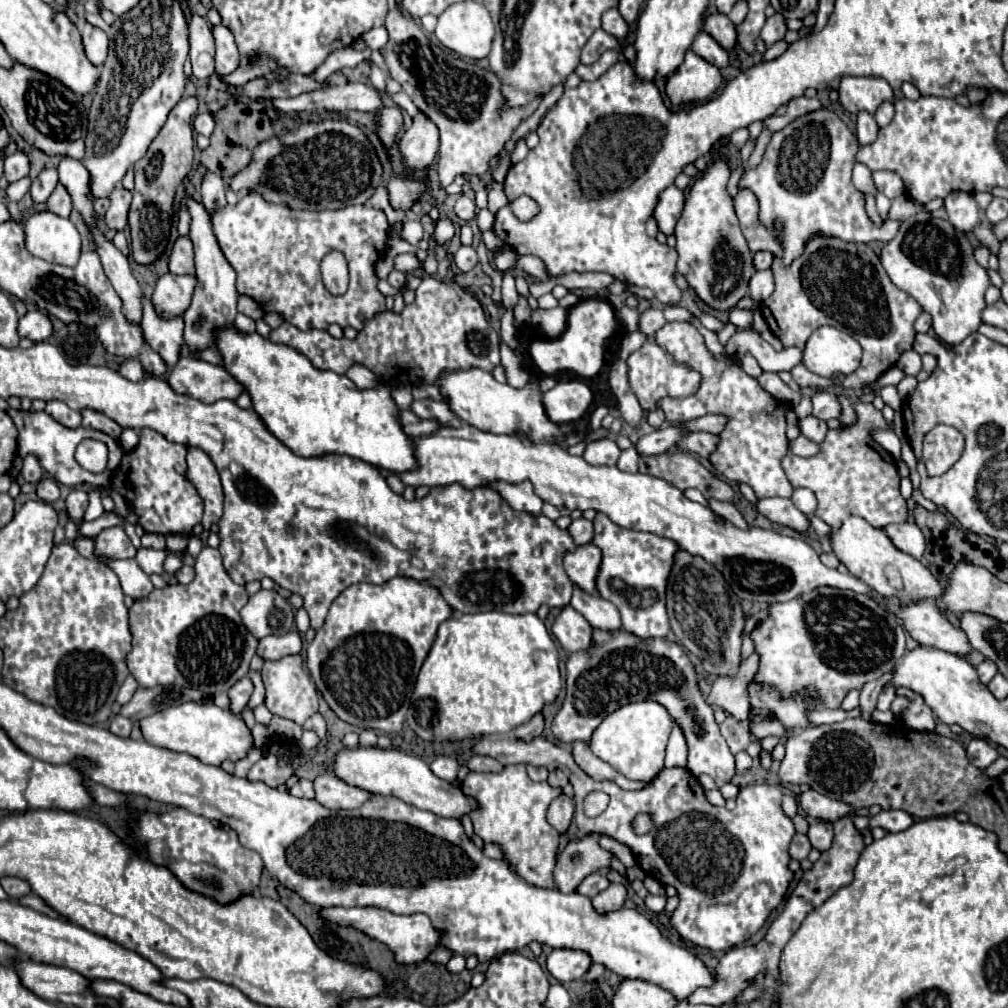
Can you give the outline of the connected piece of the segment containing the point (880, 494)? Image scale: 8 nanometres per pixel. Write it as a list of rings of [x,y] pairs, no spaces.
[[[855,404],[857,424],[829,430],[823,440],[823,450],[811,458],[797,458],[787,454],[783,458],[783,470],[793,488],[809,488],[815,492],[819,508],[817,516],[831,528],[839,528],[847,516],[861,516],[875,528],[885,528],[893,522],[907,520],[907,504],[899,492],[899,474],[895,464],[891,464],[889,454],[873,444],[869,432],[873,428],[885,428],[887,422],[873,404]]]

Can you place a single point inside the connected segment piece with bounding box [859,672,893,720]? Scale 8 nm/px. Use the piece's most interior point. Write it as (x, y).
(869, 692)

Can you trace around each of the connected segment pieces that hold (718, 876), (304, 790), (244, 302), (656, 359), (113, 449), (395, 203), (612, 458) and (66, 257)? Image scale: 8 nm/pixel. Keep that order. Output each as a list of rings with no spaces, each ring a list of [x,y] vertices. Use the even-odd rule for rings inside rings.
[[[541,736],[531,740],[529,744],[523,740],[489,740],[489,738],[481,738],[475,742],[475,754],[483,754],[483,756],[491,756],[497,758],[501,764],[533,764],[533,766],[545,766],[547,770],[561,770],[569,776],[569,782],[575,788],[575,822],[579,826],[579,830],[583,834],[607,834],[611,838],[615,838],[617,842],[625,844],[637,858],[639,868],[655,878],[657,882],[661,882],[663,886],[673,886],[677,888],[679,894],[679,906],[677,910],[671,914],[669,922],[671,926],[679,932],[679,936],[695,946],[701,948],[709,948],[709,950],[729,950],[733,946],[743,944],[745,940],[749,940],[753,934],[757,934],[769,914],[783,902],[789,884],[793,880],[793,872],[789,870],[789,842],[795,834],[795,826],[791,822],[789,816],[783,814],[781,810],[781,790],[775,786],[745,786],[741,788],[739,796],[737,796],[737,806],[733,810],[727,808],[719,808],[707,802],[701,784],[697,782],[697,778],[687,772],[685,768],[671,768],[671,770],[661,770],[659,776],[645,786],[643,790],[621,790],[617,784],[613,782],[597,782],[591,776],[587,776],[573,760],[571,752],[563,750],[561,746],[543,740]],[[601,790],[605,794],[609,794],[609,806],[603,814],[599,814],[597,818],[587,818],[583,814],[583,800],[587,794]],[[637,814],[649,814],[653,818],[653,832],[647,832],[643,836],[635,834],[633,830],[633,820]]]
[[[301,778],[291,790],[289,790],[293,796],[299,796],[299,798],[313,798],[315,792],[313,792],[313,782],[311,780],[305,780]]]
[[[241,296],[241,298],[239,298],[239,312],[247,314],[247,316],[253,318],[253,320],[257,320],[257,318],[263,316],[263,310],[261,310],[249,296]]]
[[[647,340],[637,352],[633,352],[627,358],[627,364],[629,364],[631,390],[635,392],[639,402],[643,402],[643,410],[657,408],[657,400],[665,398],[665,396],[673,396],[673,398],[689,396],[699,388],[699,382],[701,382],[699,372],[691,370],[689,366],[675,366],[671,356],[667,352],[663,352],[653,340]]]
[[[9,410],[9,416],[13,418],[13,422],[15,422],[15,426],[17,426],[17,430],[19,430],[19,456],[23,458],[23,456],[27,456],[27,454],[35,454],[37,458],[39,458],[39,462],[41,462],[41,466],[43,466],[43,470],[47,470],[57,482],[61,482],[61,484],[65,484],[65,486],[77,486],[77,484],[85,484],[85,480],[87,480],[87,484],[89,486],[93,486],[93,488],[99,488],[99,486],[109,486],[111,484],[111,472],[115,472],[115,468],[119,466],[119,460],[123,458],[123,450],[119,448],[119,442],[117,440],[113,440],[111,436],[107,436],[107,434],[103,434],[103,432],[99,432],[99,430],[89,430],[89,428],[83,428],[83,426],[79,426],[79,428],[67,428],[67,426],[63,426],[63,424],[59,424],[57,420],[53,420],[49,414],[45,414],[45,412],[31,412],[31,414],[27,414],[27,412],[19,412],[19,410]],[[83,438],[93,438],[93,440],[101,440],[103,444],[107,444],[107,448],[109,448],[109,464],[107,464],[107,470],[105,472],[101,472],[101,474],[91,474],[91,472],[87,472],[87,470],[83,470],[79,464],[77,464],[77,460],[75,460],[75,448],[77,448],[77,444],[83,440]]]
[[[393,174],[387,184],[391,206],[395,210],[405,210],[405,212],[413,208],[413,204],[425,194],[425,190],[427,190],[425,182],[413,180],[407,176],[399,176],[399,174]]]
[[[603,438],[603,440],[597,440],[597,442],[589,442],[585,446],[583,458],[593,466],[615,466],[619,454],[621,454],[621,450],[617,448],[615,440]]]
[[[37,212],[25,220],[27,250],[53,264],[75,266],[81,254],[81,236],[71,220],[51,212]]]

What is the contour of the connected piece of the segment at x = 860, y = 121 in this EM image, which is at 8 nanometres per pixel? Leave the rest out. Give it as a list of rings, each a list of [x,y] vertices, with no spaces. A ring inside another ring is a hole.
[[[859,112],[857,114],[857,138],[859,138],[859,144],[867,146],[867,144],[875,142],[877,132],[879,132],[879,126],[877,126],[873,114]]]

